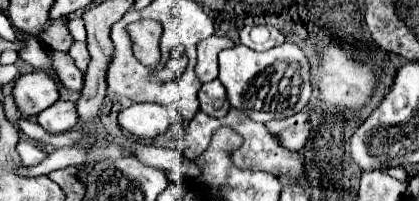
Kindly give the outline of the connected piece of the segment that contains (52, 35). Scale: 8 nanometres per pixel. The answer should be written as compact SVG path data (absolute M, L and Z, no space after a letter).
M57 19L57 21L51 23L51 27L41 35L41 41L47 43L53 51L69 51L71 43L73 43L73 37L69 35L65 21Z

